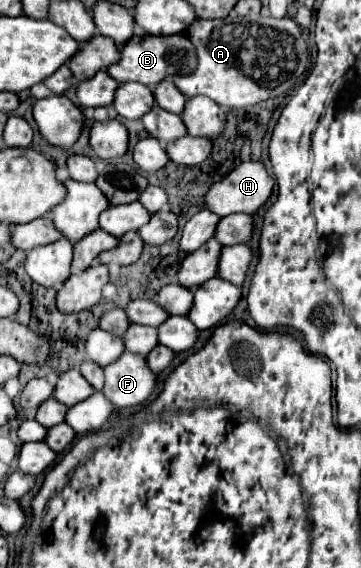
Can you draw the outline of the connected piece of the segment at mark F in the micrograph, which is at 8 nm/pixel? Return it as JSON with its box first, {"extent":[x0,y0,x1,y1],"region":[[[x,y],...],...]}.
{"extent":[104,351,156,407],"region":[[[124,351],[120,359],[104,367],[106,383],[104,397],[116,407],[134,407],[150,397],[156,385],[156,375],[148,369],[146,359],[136,353]]]}

